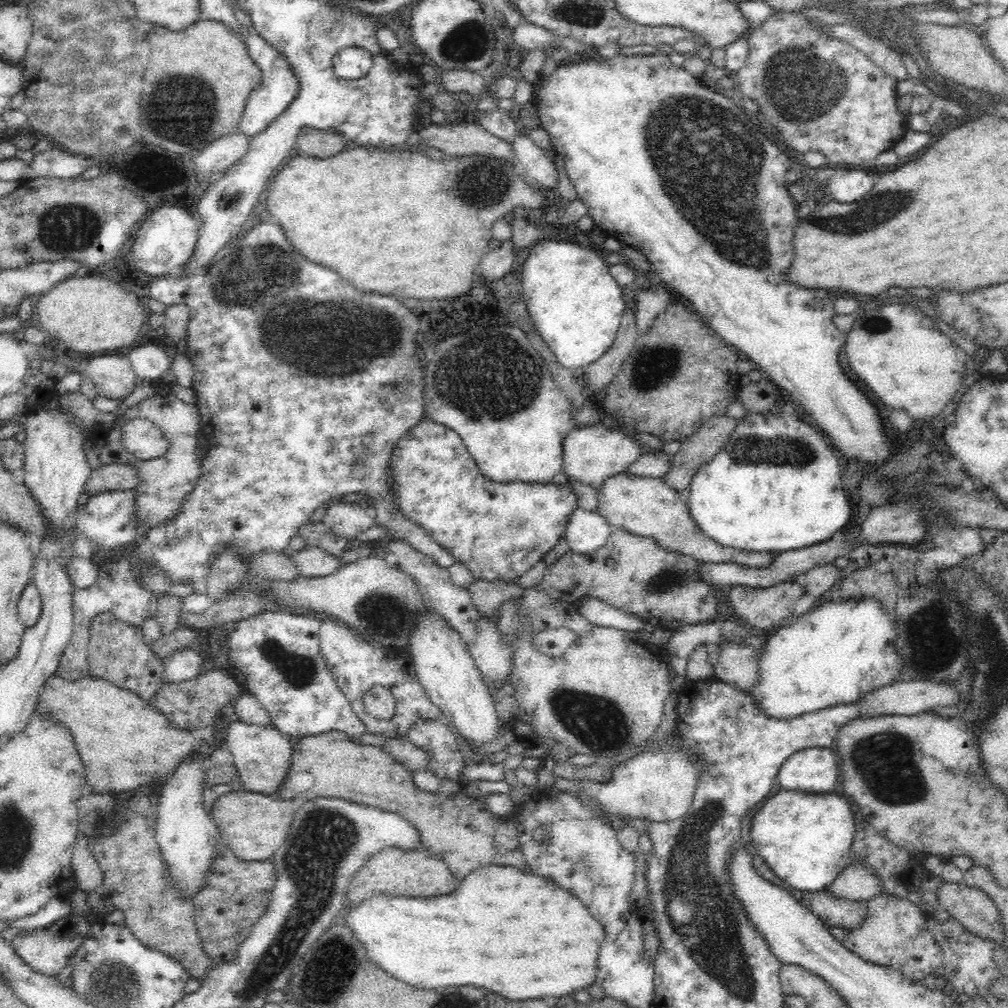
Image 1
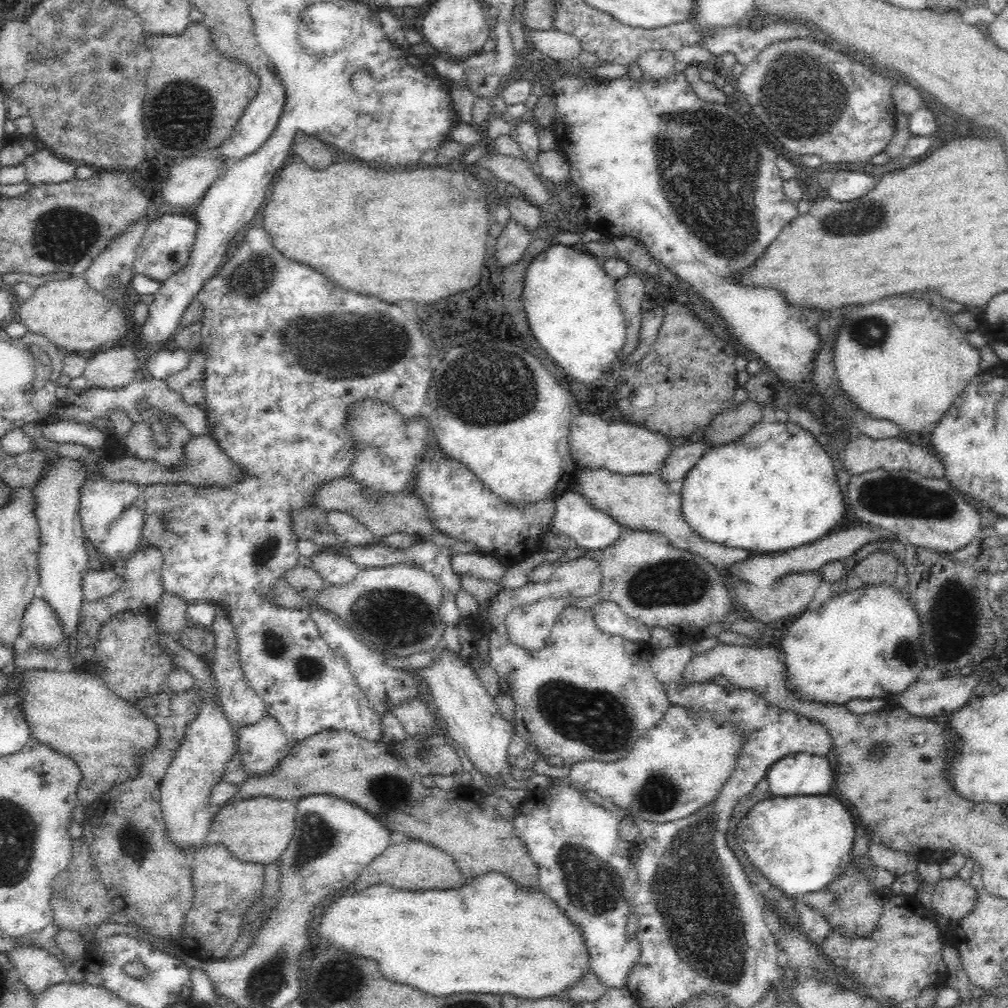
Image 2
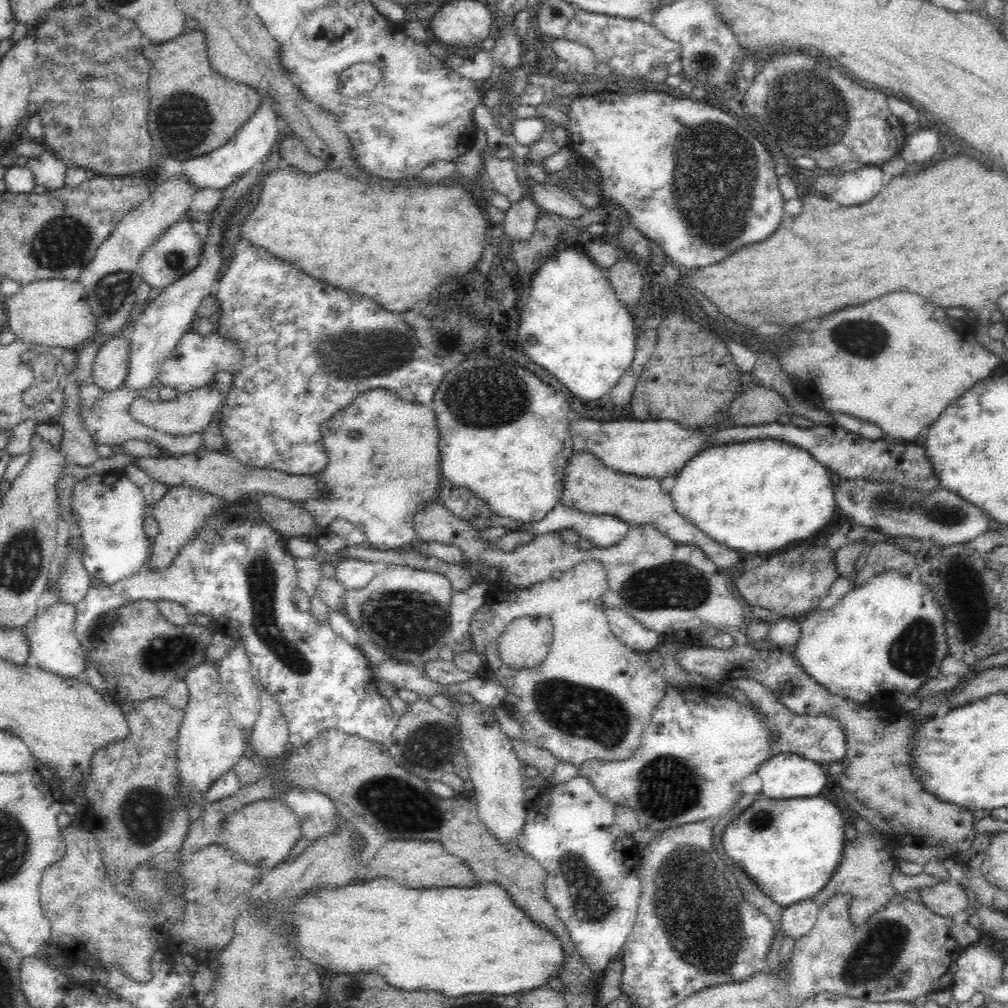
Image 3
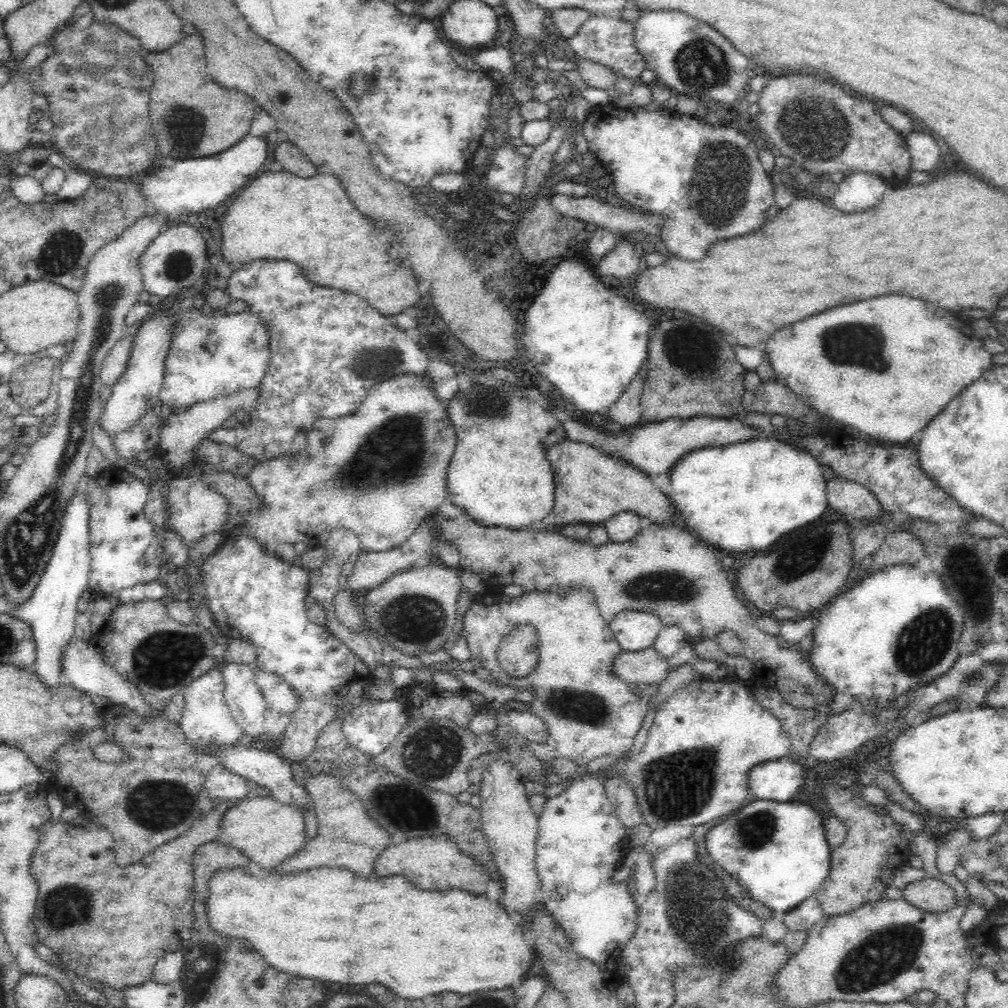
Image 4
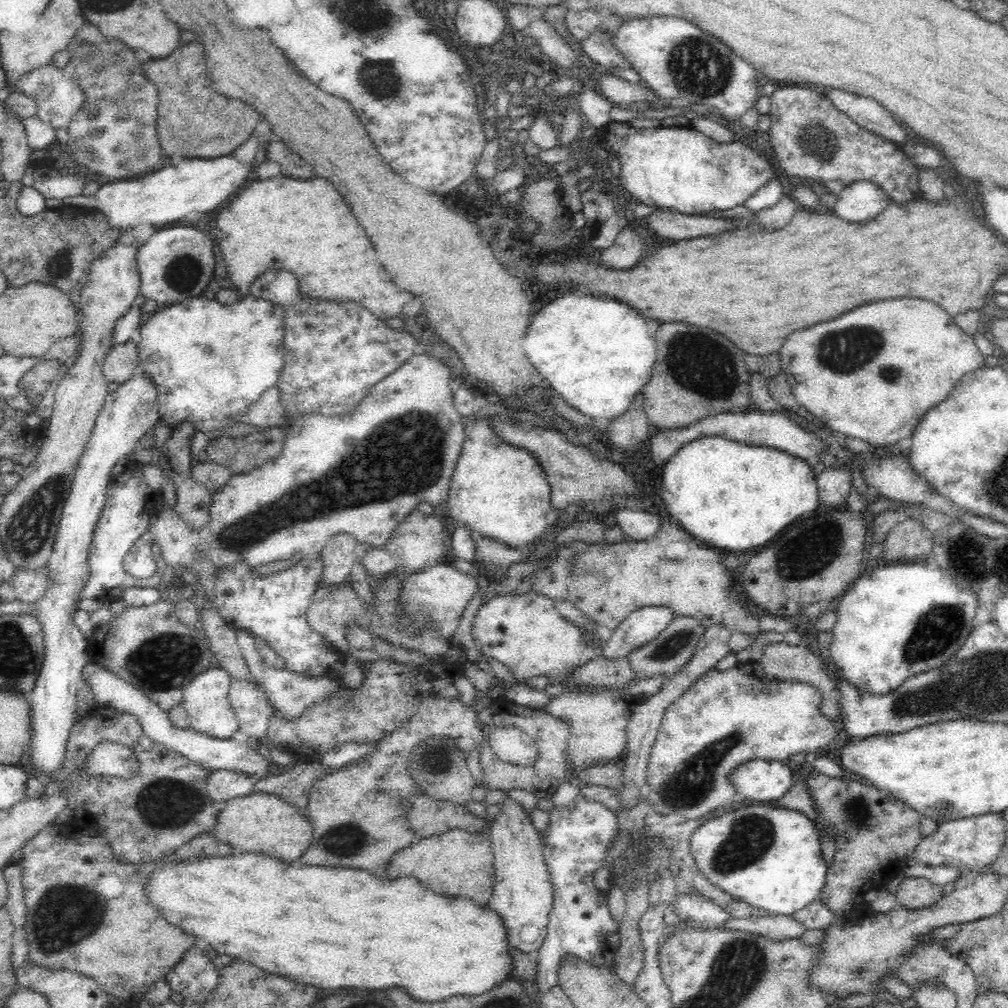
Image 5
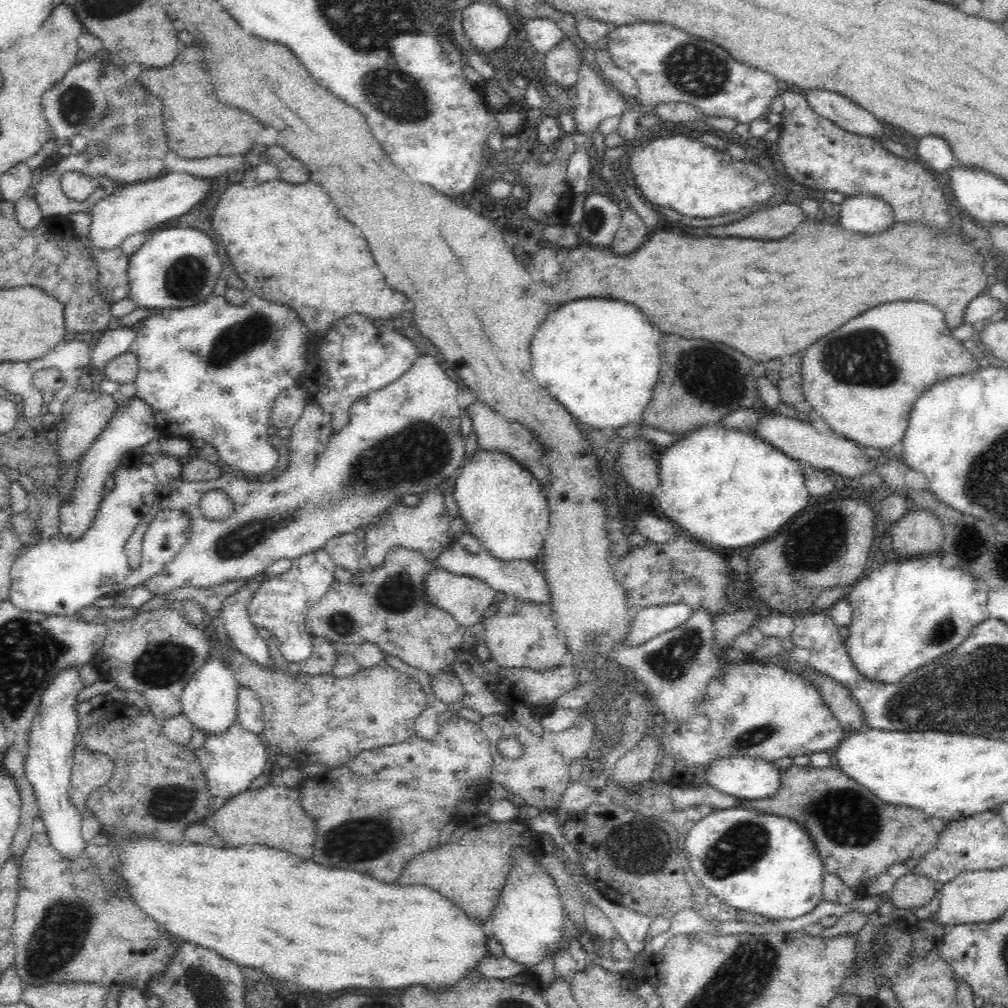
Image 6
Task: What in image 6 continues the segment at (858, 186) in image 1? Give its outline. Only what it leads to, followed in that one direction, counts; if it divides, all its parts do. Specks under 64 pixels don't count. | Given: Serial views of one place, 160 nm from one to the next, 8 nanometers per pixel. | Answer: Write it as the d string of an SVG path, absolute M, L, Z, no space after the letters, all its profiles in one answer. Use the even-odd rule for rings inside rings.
M858 195L845 197L836 224L848 232L872 236L884 232L895 223L895 214L886 201L878 197Z

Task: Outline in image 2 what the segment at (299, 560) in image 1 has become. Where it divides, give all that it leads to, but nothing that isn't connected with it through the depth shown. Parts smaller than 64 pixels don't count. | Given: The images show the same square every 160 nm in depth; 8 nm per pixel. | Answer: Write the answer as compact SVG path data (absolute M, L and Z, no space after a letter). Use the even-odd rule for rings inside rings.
M316 551L311 556L313 568L329 585L342 586L356 578L356 575L364 569L358 566L347 553L325 554Z

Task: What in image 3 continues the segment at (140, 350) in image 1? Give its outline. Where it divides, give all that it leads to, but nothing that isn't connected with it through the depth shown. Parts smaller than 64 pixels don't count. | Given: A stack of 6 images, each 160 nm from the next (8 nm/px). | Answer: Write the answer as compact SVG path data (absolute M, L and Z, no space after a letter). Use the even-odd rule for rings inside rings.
M193 324L166 360L157 384L159 387L175 389L179 394L186 394L196 388L214 384L217 373L221 371L236 378L238 374L242 374L244 362L244 345L240 345L236 339L226 339L216 327L213 332L204 336L199 334L196 324Z

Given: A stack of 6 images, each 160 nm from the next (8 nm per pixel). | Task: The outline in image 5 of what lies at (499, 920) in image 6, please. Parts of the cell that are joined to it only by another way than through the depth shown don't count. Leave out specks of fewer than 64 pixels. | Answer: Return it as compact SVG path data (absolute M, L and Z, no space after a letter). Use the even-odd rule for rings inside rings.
M510 798L502 804L502 814L492 824L492 853L496 880L487 908L496 910L504 923L504 936L514 950L537 955L546 940L554 891L543 855L545 844L532 825L526 810Z

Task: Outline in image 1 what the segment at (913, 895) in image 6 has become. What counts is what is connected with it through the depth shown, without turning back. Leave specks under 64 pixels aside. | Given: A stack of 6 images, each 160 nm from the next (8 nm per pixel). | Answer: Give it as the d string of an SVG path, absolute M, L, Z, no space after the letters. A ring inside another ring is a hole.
M943 882L936 890L938 908L946 910L968 930L990 941L1004 941L1004 927L996 903L978 888Z

